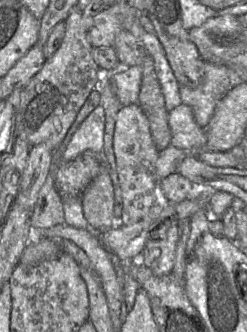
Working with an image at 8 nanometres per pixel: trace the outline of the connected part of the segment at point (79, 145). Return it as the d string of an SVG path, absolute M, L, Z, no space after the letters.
M99 104L80 124L63 152L62 161L68 162L84 152L100 153L103 150L105 112Z

